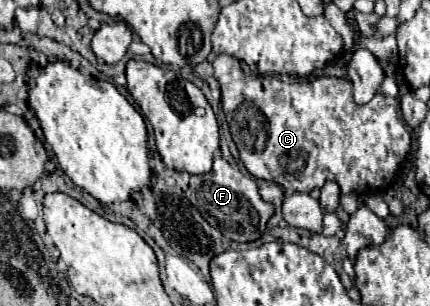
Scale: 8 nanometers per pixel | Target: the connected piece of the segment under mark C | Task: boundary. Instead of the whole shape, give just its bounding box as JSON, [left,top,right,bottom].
[212,54,412,194]

